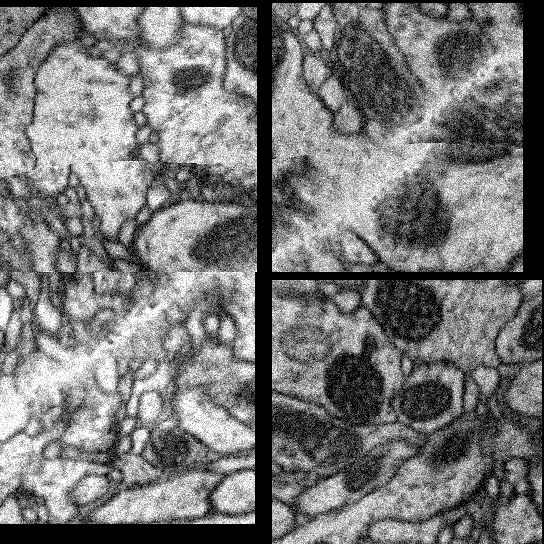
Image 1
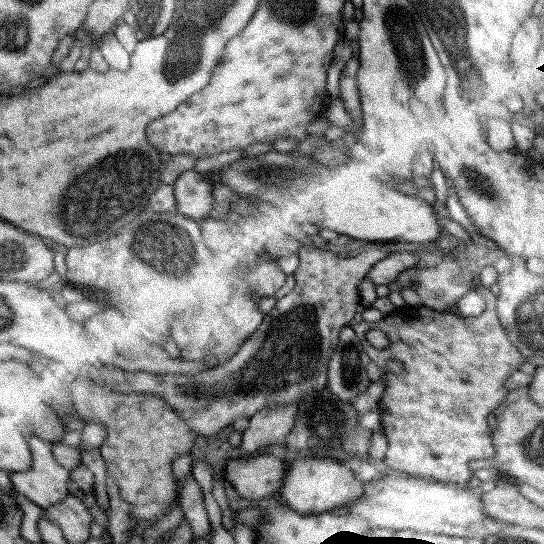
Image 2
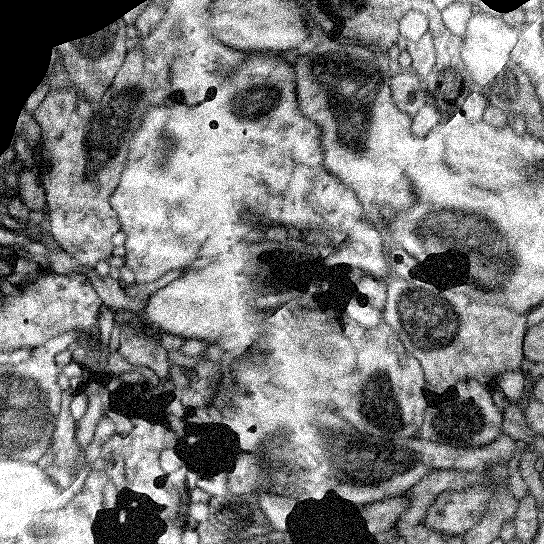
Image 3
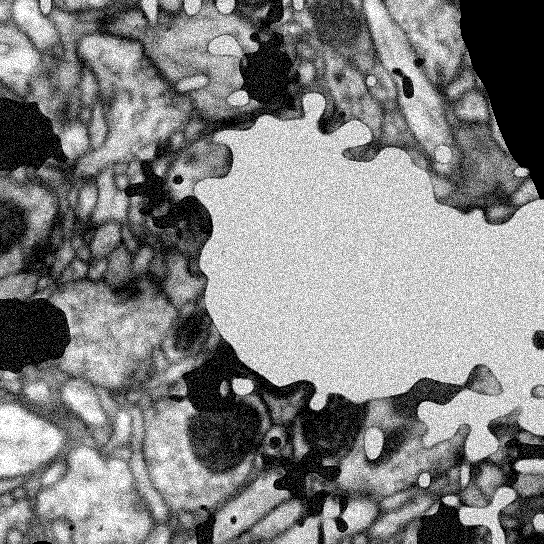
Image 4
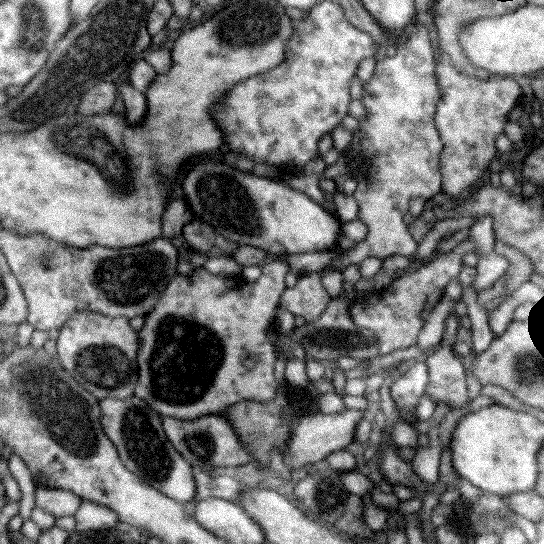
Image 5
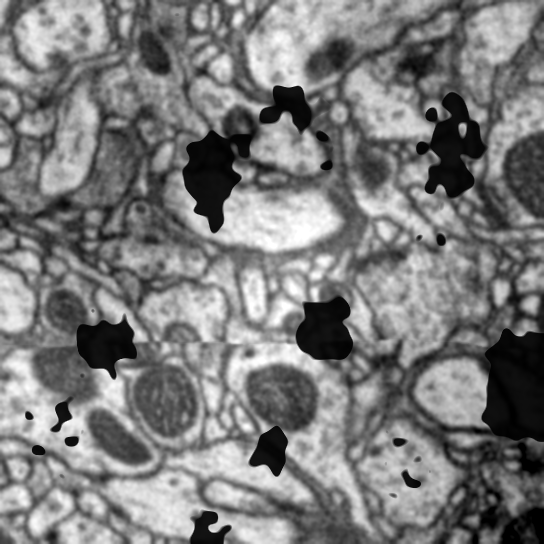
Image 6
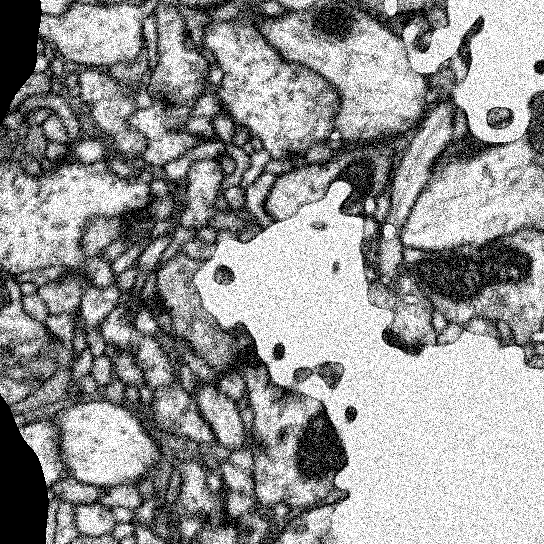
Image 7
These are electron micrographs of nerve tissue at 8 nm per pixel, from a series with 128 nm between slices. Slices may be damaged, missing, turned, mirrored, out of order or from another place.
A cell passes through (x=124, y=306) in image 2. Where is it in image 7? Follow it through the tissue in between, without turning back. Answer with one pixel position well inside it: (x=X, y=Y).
(x=515, y=281)

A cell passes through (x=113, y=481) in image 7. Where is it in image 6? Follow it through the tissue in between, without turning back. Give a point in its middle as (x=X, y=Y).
(x=457, y=393)

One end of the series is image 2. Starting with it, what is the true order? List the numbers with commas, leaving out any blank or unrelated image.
2, 3, 1, 5, 7, 4, 6

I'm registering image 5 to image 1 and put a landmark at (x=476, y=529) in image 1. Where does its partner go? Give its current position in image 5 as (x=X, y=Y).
(x=33, y=500)

